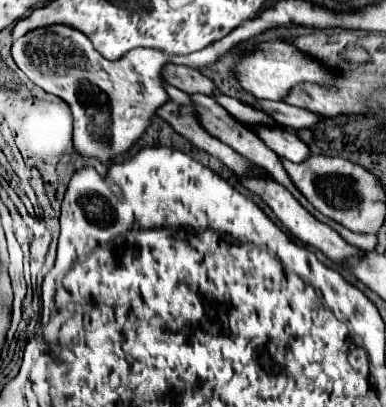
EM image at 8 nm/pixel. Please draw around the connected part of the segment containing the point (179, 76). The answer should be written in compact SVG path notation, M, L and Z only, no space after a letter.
M168 63L164 69L162 69L162 79L168 83L168 85L174 85L178 87L180 91L186 91L186 93L204 93L204 95L212 95L216 91L214 83L204 77L198 69L194 67L186 67L186 65L174 65L174 63Z

